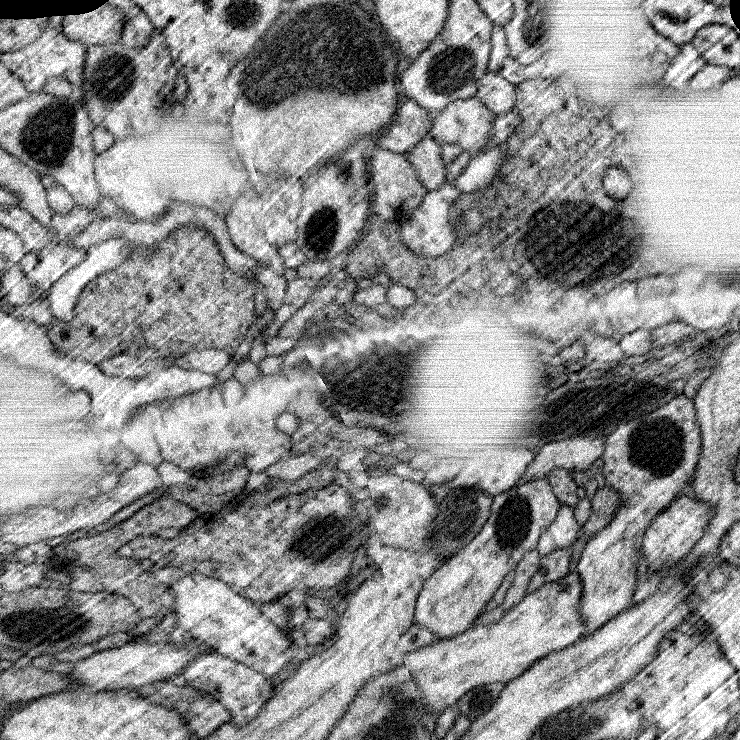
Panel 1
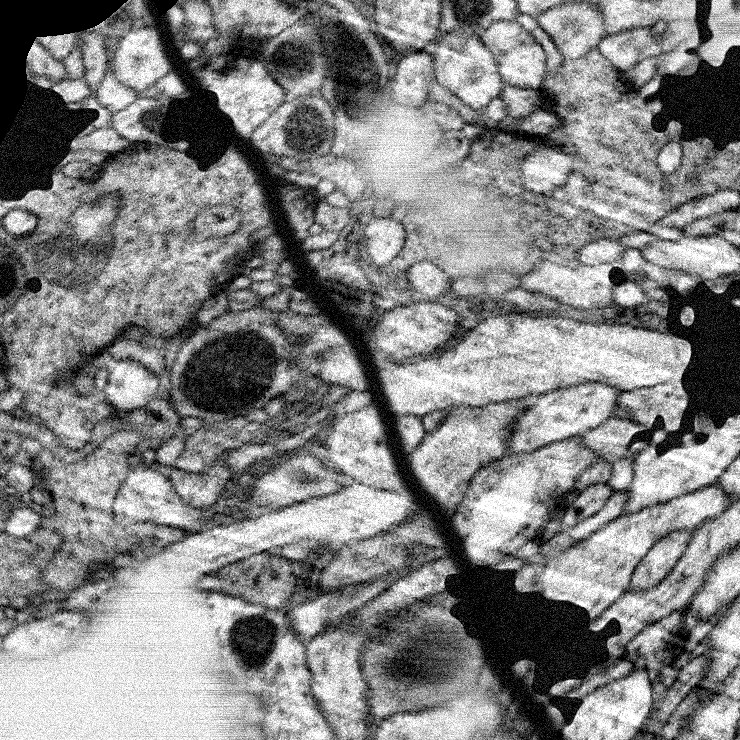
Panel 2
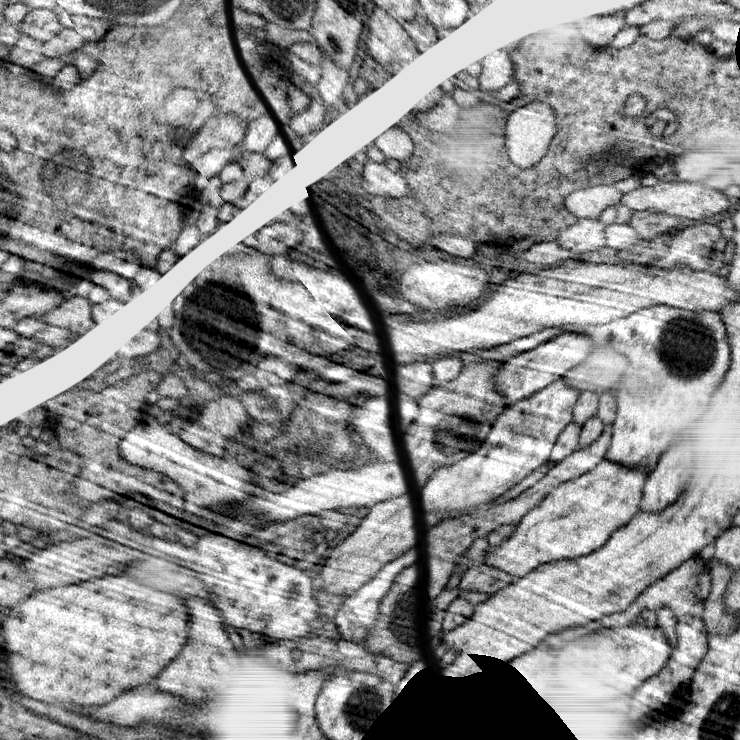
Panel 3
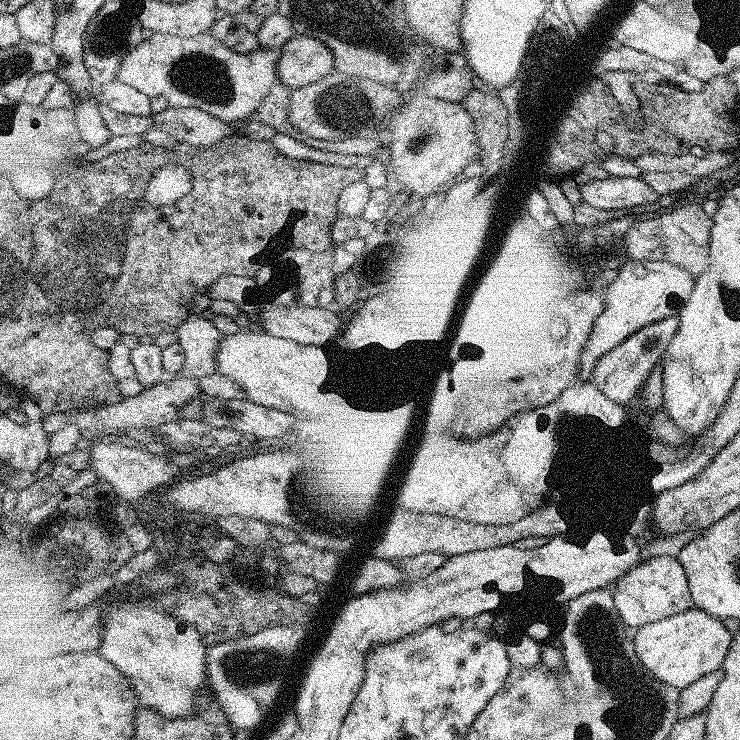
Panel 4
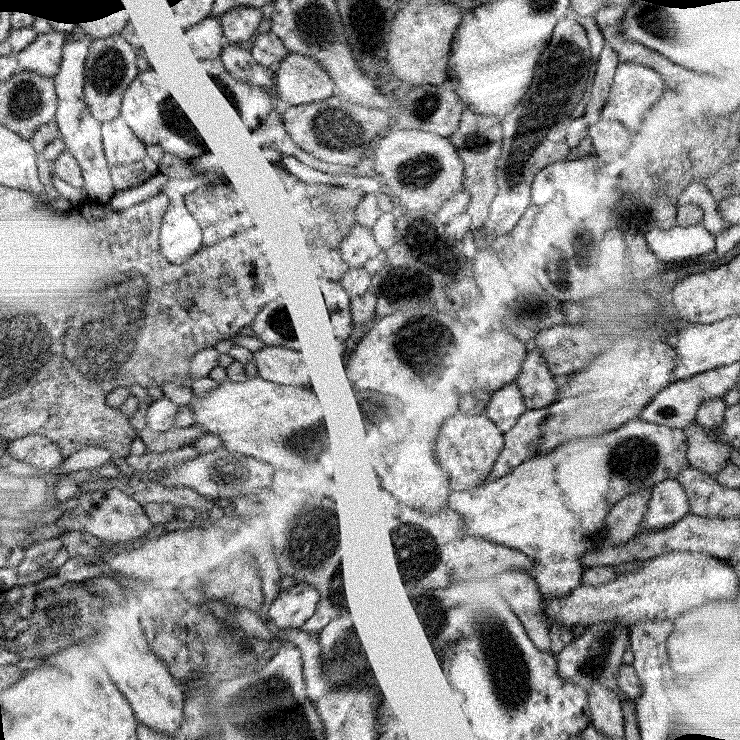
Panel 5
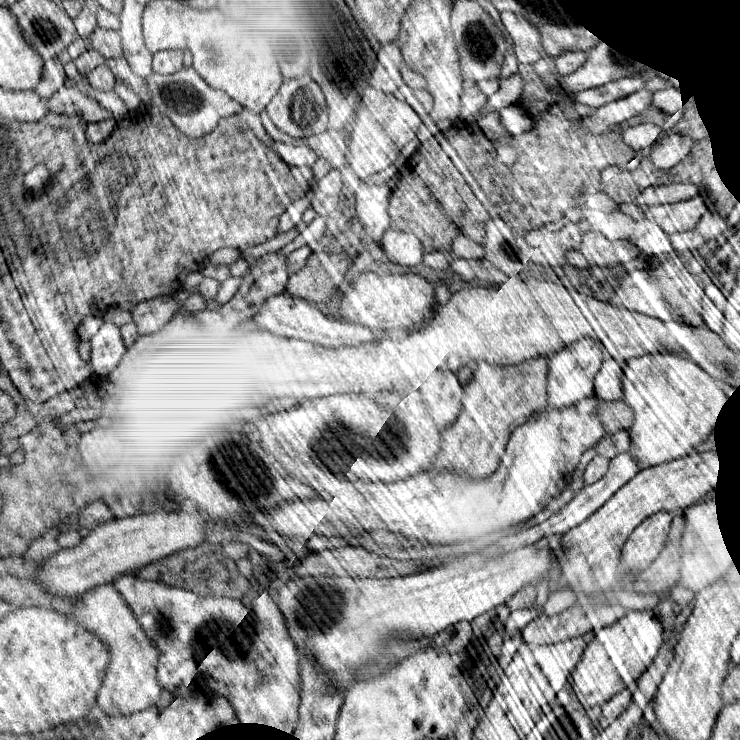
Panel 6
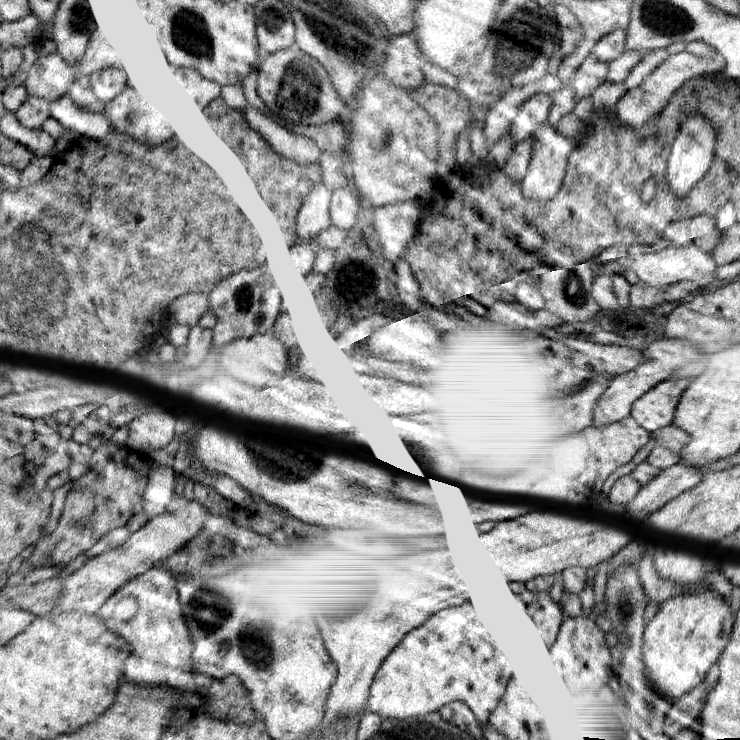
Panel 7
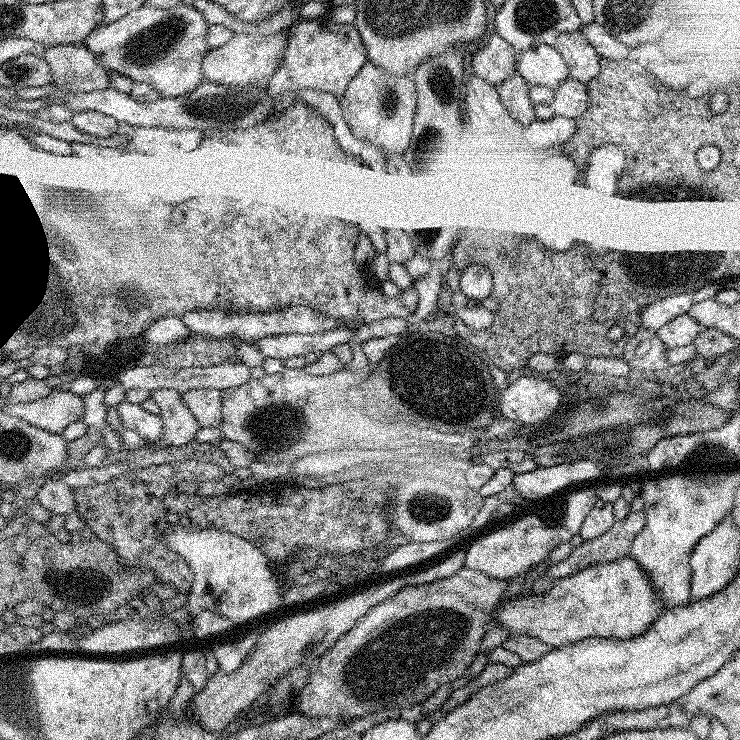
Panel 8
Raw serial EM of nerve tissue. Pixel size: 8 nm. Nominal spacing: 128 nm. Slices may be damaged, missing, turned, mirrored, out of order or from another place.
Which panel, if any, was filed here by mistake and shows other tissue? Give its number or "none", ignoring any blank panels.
none

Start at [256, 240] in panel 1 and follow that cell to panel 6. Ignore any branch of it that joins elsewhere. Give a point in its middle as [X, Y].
[302, 109]

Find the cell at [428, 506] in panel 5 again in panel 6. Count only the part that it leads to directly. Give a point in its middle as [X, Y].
[341, 451]

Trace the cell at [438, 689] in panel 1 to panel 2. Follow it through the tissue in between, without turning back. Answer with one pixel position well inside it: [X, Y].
[589, 578]

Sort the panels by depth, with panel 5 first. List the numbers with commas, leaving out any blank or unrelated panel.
5, 4, 7, 6, 2, 3, 8, 1

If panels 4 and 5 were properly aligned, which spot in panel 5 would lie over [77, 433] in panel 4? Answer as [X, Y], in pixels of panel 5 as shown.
[83, 492]

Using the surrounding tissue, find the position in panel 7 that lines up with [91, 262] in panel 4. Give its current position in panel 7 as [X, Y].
[38, 286]

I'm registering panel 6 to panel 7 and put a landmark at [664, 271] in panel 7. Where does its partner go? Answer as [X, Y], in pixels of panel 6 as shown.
[608, 221]

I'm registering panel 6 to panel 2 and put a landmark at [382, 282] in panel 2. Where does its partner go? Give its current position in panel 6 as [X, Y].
[374, 260]

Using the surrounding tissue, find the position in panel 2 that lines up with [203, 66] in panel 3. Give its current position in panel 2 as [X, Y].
[247, 191]

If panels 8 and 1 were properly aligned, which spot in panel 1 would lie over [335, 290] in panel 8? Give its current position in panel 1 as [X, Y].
[233, 318]

